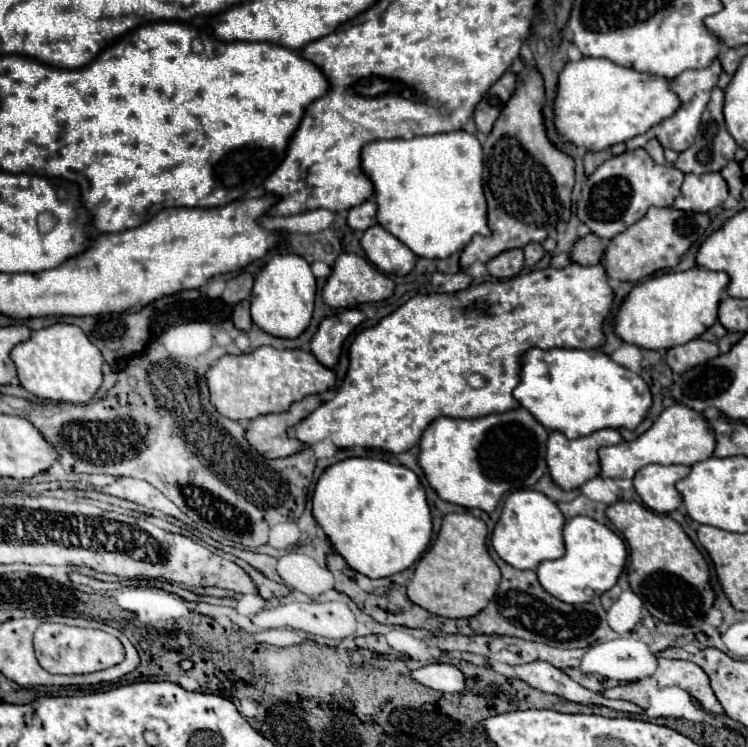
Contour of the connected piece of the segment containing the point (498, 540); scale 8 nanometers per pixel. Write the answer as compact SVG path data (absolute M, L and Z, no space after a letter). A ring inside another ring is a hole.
M518 490L512 492L502 508L500 520L492 530L492 548L496 554L518 570L536 570L540 562L554 560L564 554L562 526L564 516L560 508L542 492L536 490Z

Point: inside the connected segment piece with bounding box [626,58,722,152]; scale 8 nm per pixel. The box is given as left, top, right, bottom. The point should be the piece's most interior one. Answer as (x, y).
(693, 87)

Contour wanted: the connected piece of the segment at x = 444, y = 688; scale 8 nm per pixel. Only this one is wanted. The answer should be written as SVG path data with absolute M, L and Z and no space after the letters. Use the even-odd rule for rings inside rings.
M428 664L414 670L412 678L438 692L460 692L464 688L464 674L450 664Z

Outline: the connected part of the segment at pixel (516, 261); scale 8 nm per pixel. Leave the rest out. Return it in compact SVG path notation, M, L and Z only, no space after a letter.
M520 248L506 250L494 256L486 266L494 278L514 278L524 268L524 254Z

